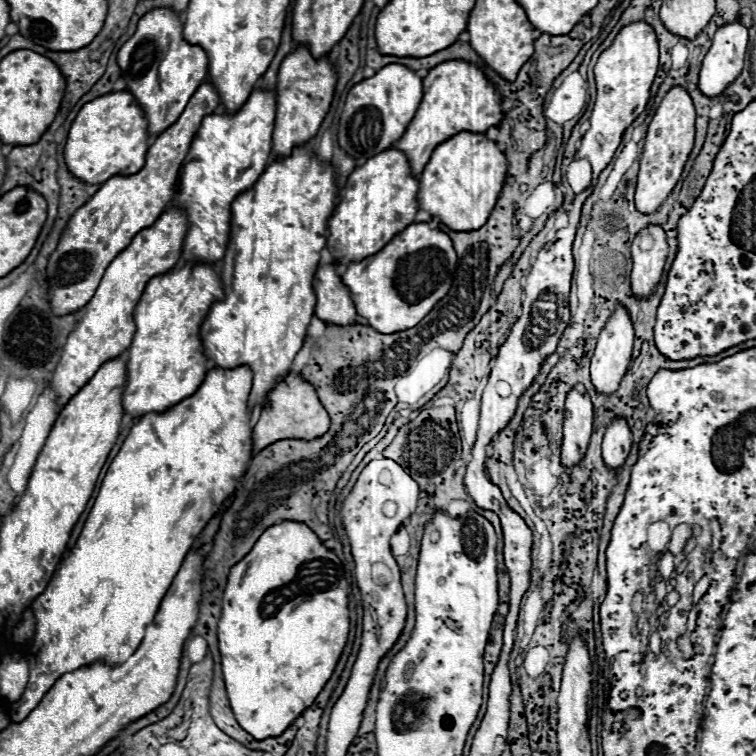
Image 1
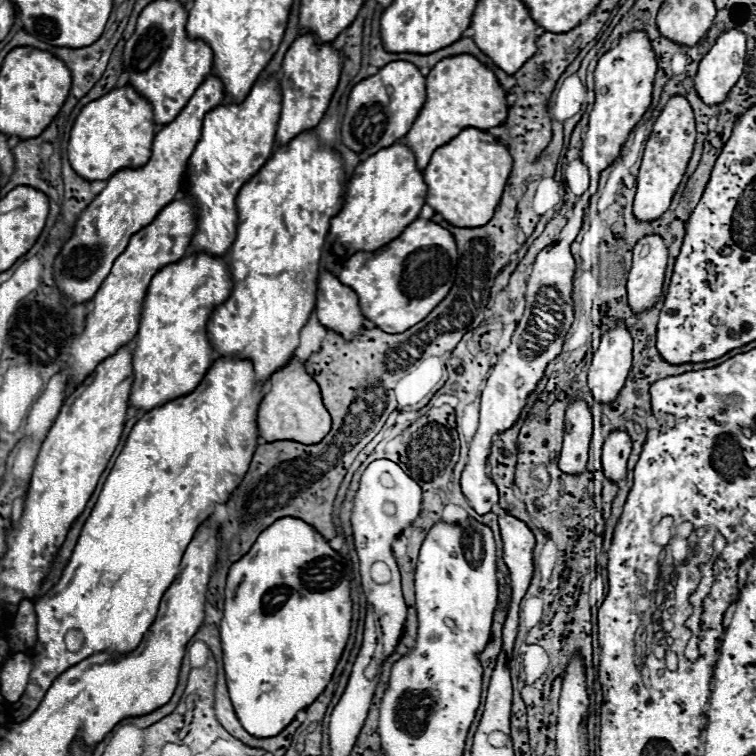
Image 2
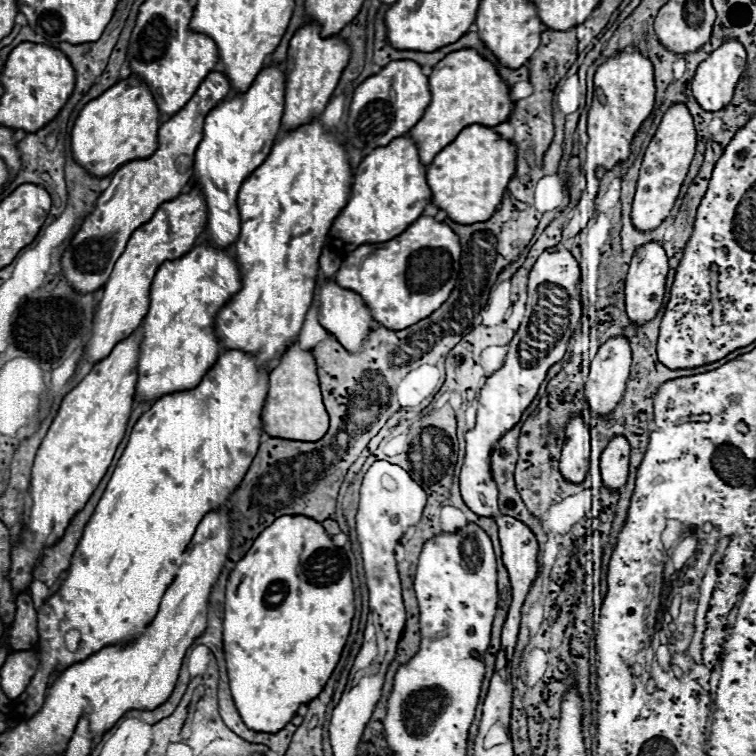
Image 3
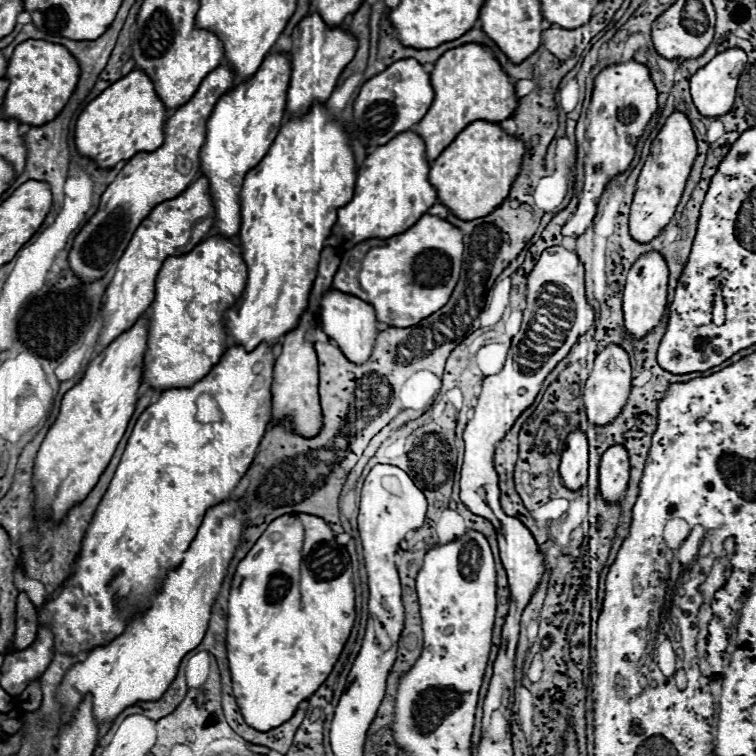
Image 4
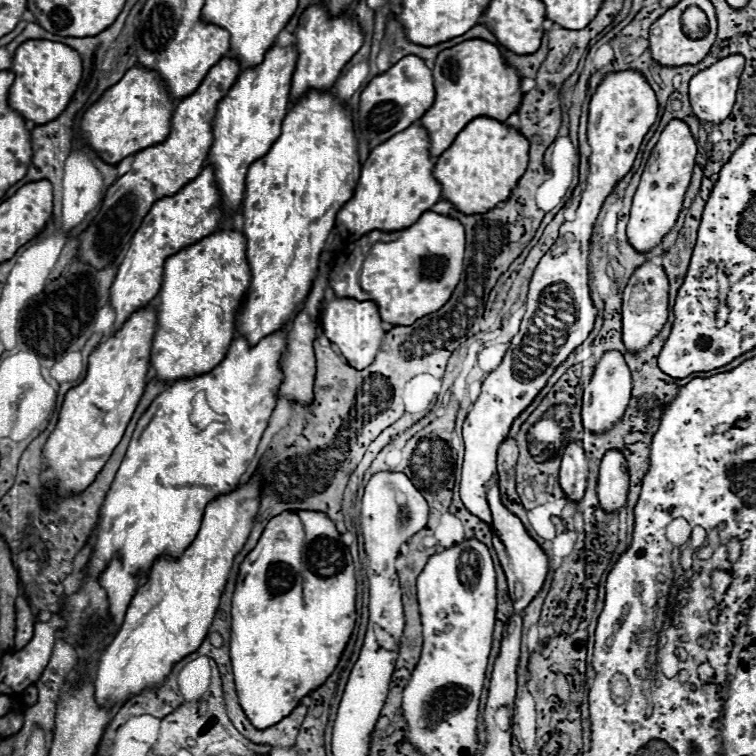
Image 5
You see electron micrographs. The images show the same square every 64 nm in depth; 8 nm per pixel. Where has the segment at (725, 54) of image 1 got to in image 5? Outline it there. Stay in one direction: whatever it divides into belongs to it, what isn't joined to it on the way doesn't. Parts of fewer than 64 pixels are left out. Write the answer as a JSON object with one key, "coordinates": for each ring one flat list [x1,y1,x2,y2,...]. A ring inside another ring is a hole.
{"coordinates":[[734,54,734,56,718,60,710,68,706,68,706,70,702,70,702,72,692,76,688,96,690,96,692,114,700,122,720,124,722,120,726,120,730,116,730,110,732,110,734,100,736,100,736,90,738,90,738,82,740,82,742,70,744,70,744,58,740,54]]}

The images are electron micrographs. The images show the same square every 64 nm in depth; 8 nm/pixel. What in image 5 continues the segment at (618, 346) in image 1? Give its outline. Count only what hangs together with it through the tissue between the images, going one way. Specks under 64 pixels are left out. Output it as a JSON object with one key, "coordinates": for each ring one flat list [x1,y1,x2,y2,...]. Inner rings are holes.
{"coordinates":[[616,350,606,352,602,356,602,360,598,362,590,384,584,390,584,398,582,398,582,424,584,424,584,430,588,430,592,434,604,434,614,424,618,424,620,418,624,416,626,408,628,408,630,390,632,390,632,378,630,378,630,370,624,362,624,356]]}

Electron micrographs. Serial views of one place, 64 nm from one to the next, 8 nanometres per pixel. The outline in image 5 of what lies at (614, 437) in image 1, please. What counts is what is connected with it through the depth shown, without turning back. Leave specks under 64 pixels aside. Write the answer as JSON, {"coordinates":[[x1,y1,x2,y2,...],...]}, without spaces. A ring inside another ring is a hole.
{"coordinates":[[610,450,600,464,598,500,604,512,616,514,626,506,628,496,628,468,618,450]]}

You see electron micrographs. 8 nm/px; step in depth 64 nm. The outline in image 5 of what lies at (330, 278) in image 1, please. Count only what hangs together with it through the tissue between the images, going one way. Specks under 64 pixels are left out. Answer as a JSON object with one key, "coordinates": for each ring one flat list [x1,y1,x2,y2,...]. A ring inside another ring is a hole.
{"coordinates":[[334,298,330,302,324,304,324,312,322,312,322,328,324,328,324,336,338,346,340,354,348,360,348,364,356,370,364,370,366,366,370,366,384,342,386,330,382,326,384,322,380,320,378,314,378,306,374,306,374,302,358,302,358,300,350,300,350,298]]}

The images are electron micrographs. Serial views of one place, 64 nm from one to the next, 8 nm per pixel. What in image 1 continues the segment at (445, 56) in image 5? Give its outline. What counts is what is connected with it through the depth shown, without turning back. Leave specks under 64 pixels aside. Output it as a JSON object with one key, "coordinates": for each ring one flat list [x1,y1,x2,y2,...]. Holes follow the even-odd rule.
{"coordinates":[[450,60,434,66,424,78,424,98,422,104,408,124,404,136,394,142,394,148,402,150,412,166,414,174,420,174,428,164,432,150,452,138,458,132,486,132,492,126,498,126,504,118,500,108,502,98,496,92,494,84,486,78,486,74,472,62,466,60]]}

